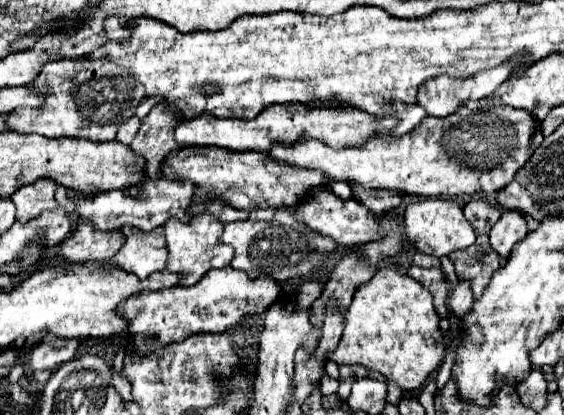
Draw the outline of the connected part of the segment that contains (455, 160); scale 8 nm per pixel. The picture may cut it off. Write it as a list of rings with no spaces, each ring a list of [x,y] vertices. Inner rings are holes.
[[[461,107],[457,115],[451,115],[447,119],[437,119],[429,115],[413,131],[389,143],[369,141],[365,147],[359,147],[359,149],[355,147],[333,149],[317,139],[303,139],[301,143],[293,143],[289,147],[277,143],[269,149],[269,155],[277,161],[283,161],[295,167],[319,169],[325,175],[329,175],[329,179],[333,181],[357,183],[357,185],[363,185],[365,189],[389,189],[389,191],[421,195],[421,197],[457,197],[457,195],[473,195],[477,191],[495,193],[501,187],[509,185],[515,173],[527,163],[531,155],[531,137],[537,131],[541,131],[539,119],[531,115],[529,111],[521,111],[513,107],[471,111],[467,107]]]

